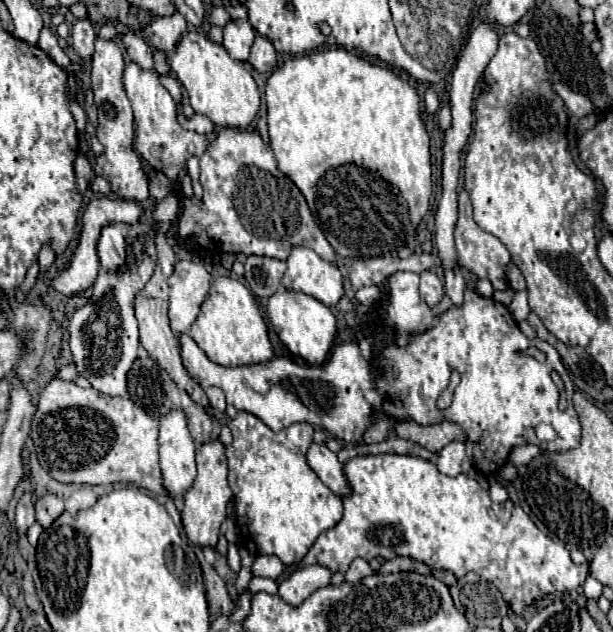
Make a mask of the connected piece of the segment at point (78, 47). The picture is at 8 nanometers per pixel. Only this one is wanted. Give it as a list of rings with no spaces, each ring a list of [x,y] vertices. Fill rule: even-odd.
[[[89,18],[77,20],[71,28],[71,44],[75,48],[75,52],[79,54],[81,60],[89,60],[93,54],[93,46],[97,40],[97,32],[93,28],[93,24],[89,22]]]

